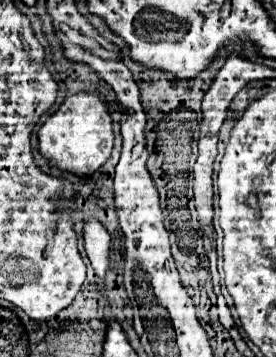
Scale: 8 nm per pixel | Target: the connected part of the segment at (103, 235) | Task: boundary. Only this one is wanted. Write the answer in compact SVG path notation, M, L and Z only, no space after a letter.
M94 218L86 220L84 224L84 248L90 258L90 264L96 272L96 276L104 278L110 270L110 232Z

